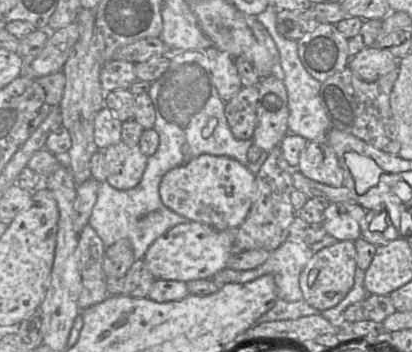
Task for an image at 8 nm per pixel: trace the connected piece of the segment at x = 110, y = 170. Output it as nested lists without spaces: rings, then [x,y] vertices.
[[[122,141],[103,150],[106,180],[117,190],[129,190],[139,184],[147,165],[147,156],[138,145],[129,147]]]

